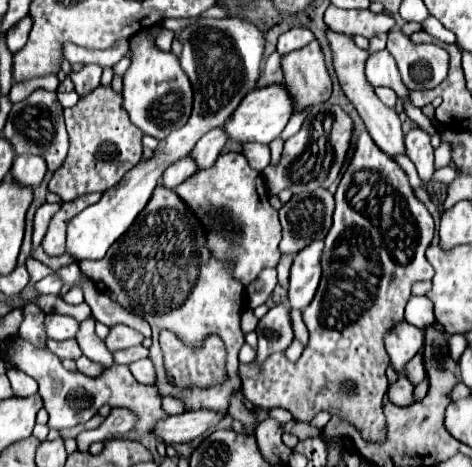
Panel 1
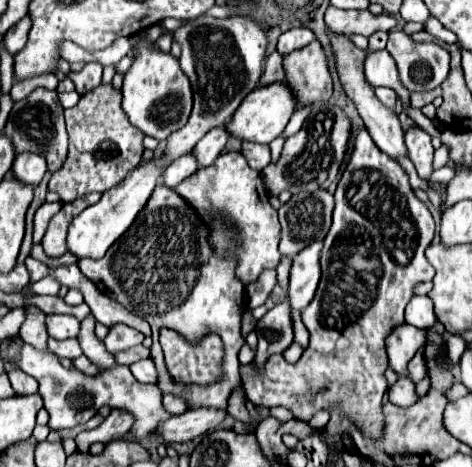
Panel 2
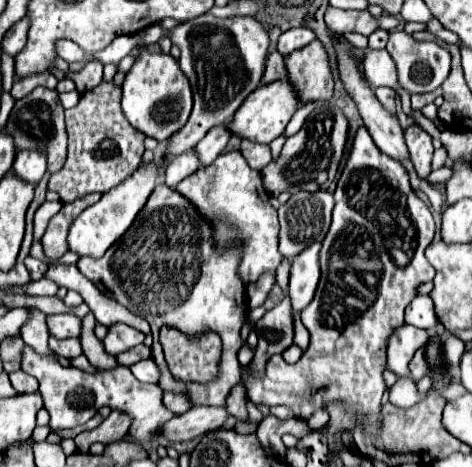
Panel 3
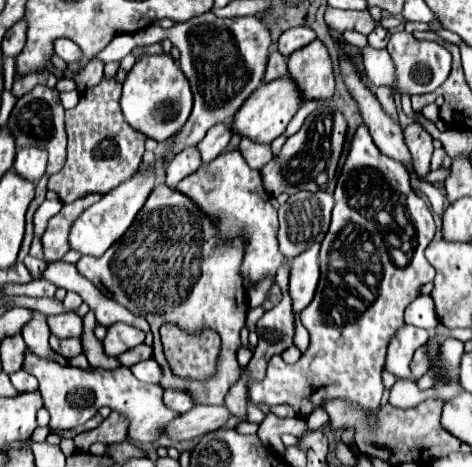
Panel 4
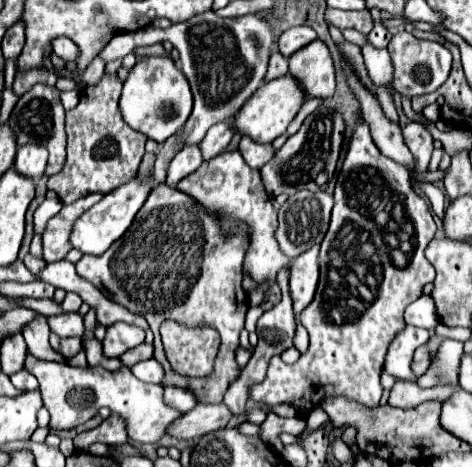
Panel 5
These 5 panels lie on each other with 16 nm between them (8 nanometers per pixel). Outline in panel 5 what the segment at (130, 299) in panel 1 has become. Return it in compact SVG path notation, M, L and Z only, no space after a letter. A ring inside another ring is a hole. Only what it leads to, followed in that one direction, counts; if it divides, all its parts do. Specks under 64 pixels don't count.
M156 184L146 204L142 206L142 210L136 214L132 226L122 236L122 240L114 242L102 256L82 256L76 264L76 270L82 278L92 282L96 288L108 290L106 296L110 300L116 300L118 304L126 306L128 310L134 310L136 314L142 314L148 320L154 332L154 358L164 368L162 386L176 386L176 388L190 390L198 404L220 404L228 386L236 382L241 372L240 366L236 364L236 348L240 346L240 330L244 328L244 316L248 310L248 306L242 306L246 304L246 292L242 290L242 262L244 262L246 248L248 248L246 234L238 232L236 236L222 236L220 220L214 214L206 212L188 194L176 188L170 188L168 184ZM164 320L174 320L184 326L212 326L220 332L222 344L216 358L218 364L212 376L202 380L174 376L168 360L162 360L166 356L164 356L158 328Z

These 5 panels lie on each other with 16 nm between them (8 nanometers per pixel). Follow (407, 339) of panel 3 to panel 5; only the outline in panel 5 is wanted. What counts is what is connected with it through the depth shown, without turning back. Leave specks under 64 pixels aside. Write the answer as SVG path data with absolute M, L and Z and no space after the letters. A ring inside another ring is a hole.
M416 326L402 328L390 342L384 370L396 376L398 380L416 380L410 370L410 362L416 348L426 344L428 338L430 338L430 332L424 328L416 328Z

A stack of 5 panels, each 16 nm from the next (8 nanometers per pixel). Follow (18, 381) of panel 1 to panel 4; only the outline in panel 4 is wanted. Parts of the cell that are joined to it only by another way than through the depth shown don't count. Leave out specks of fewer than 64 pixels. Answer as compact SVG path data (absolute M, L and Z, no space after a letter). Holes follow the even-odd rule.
M24 370L12 372L10 382L18 392L36 392L38 390L38 380L34 376L30 376L28 372L24 372Z

